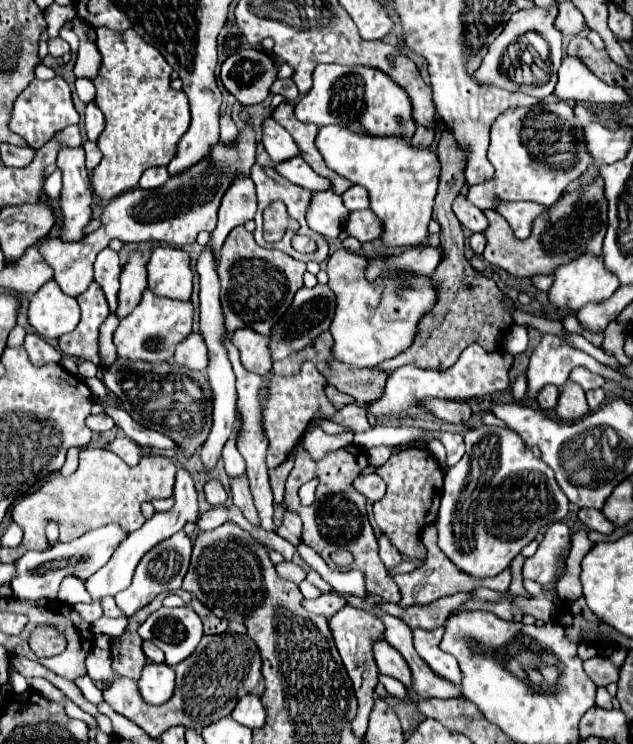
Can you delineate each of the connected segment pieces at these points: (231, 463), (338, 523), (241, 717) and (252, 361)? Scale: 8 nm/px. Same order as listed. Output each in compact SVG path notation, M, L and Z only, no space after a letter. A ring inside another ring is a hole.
M236 416L236 424L234 424L234 432L230 434L224 450L222 450L222 460L224 460L224 466L226 466L226 472L230 478L234 476L240 476L242 472L246 472L246 462L242 458L242 454L238 452L236 448L236 440L238 440L238 432L240 432L240 416Z
M350 448L328 452L322 460L312 460L312 456L306 450L302 450L296 454L296 464L286 482L284 504L288 504L292 510L296 510L304 522L302 542L306 542L310 548L314 548L332 568L336 568L336 564L330 560L330 554L342 546L354 554L354 562L350 568L362 570L366 574L366 584L370 588L370 594L382 596L384 602L400 602L400 598L402 598L400 588L394 582L394 578L388 574L386 566L382 564L382 560L378 556L378 542L376 542L376 536L368 522L366 498L360 492L356 492L352 486L354 476L358 476L360 472L362 470L358 466L358 458L356 458L356 454L350 452ZM312 478L318 478L316 500L314 500L314 504L304 506L300 502L298 490L302 484L306 484Z
M252 694L244 696L244 698L236 704L236 708L234 708L234 712L232 712L232 718L234 718L238 724L242 724L242 726L260 728L260 726L264 724L264 720L266 720L266 714L264 714L264 708L262 708L262 704L260 704L260 698L258 698L258 696L252 696Z
M240 328L232 334L232 342L240 350L240 358L246 370L260 376L266 376L272 370L268 336L260 336L250 328Z

